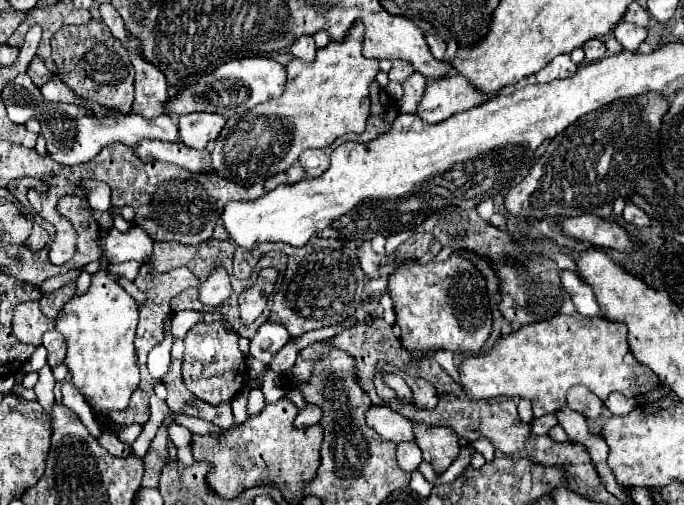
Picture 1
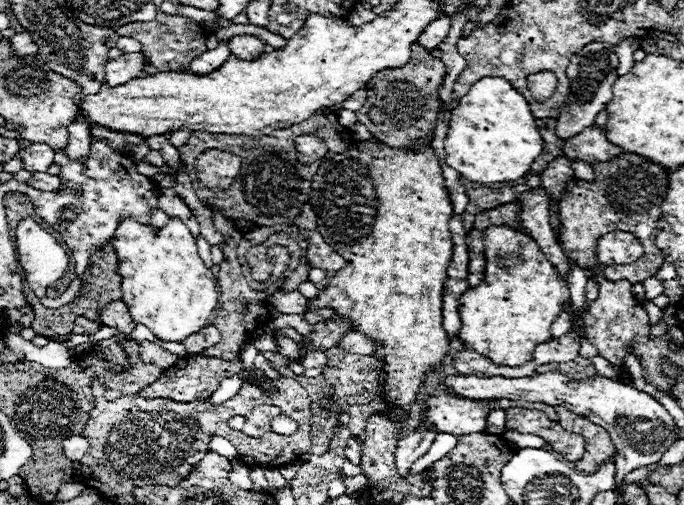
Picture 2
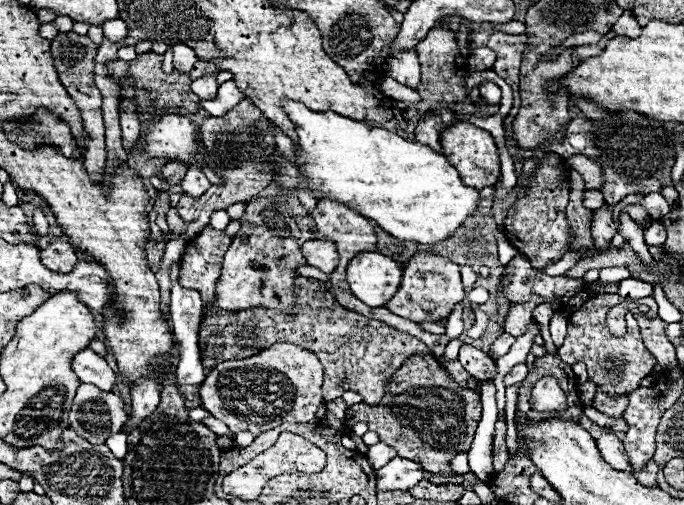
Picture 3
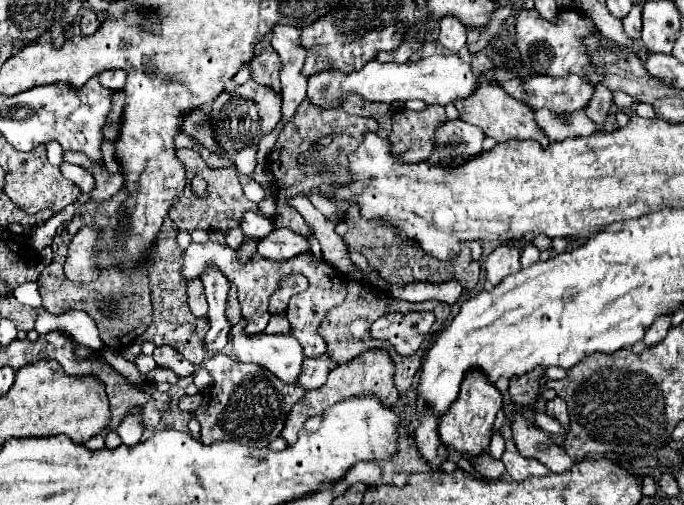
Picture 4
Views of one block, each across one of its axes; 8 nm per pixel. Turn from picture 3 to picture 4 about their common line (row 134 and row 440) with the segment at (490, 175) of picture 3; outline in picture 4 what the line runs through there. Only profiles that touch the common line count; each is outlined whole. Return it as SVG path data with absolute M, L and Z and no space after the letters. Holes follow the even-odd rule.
M470 374L466 382L462 382L462 390L458 396L458 402L450 406L450 410L440 418L440 440L454 448L456 452L464 454L468 460L482 456L488 450L490 438L494 434L494 418L498 410L502 408L502 394L482 378L482 374Z

